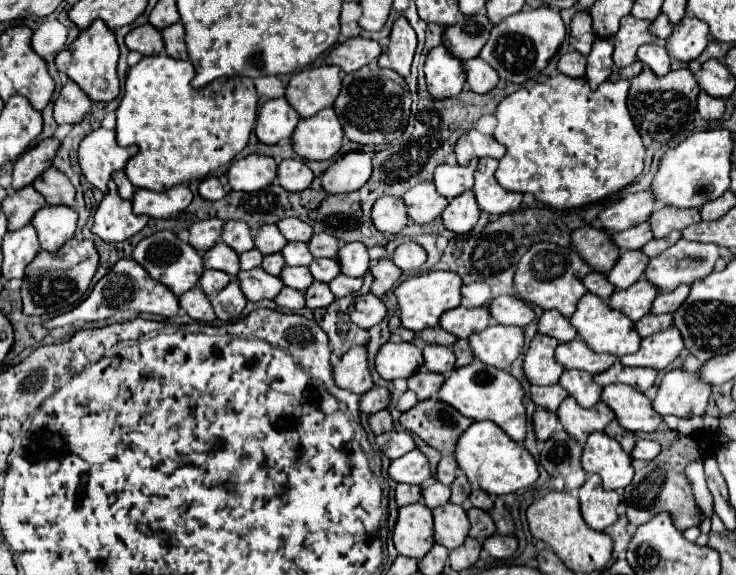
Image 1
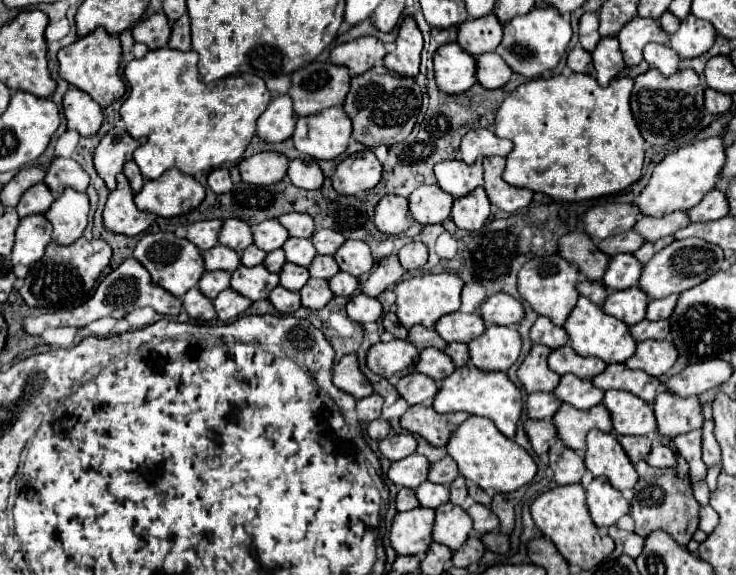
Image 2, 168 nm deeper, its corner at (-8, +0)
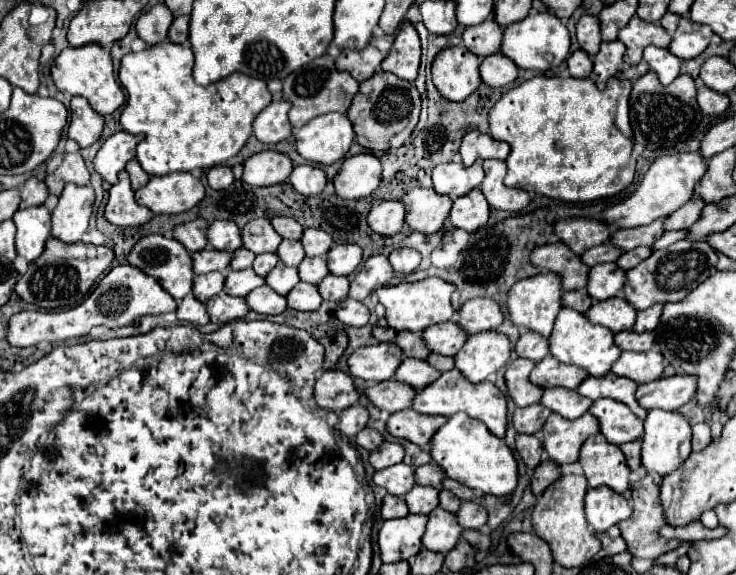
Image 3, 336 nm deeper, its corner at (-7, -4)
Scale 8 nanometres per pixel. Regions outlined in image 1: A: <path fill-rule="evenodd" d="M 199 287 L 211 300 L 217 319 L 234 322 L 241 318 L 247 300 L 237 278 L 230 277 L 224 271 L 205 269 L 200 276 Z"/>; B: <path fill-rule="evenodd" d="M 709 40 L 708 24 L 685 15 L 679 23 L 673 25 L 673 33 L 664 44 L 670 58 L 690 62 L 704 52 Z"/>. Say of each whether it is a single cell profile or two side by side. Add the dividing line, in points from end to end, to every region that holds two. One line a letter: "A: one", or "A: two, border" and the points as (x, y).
A: two, border (233, 278), (221, 289), (211, 300)
B: one

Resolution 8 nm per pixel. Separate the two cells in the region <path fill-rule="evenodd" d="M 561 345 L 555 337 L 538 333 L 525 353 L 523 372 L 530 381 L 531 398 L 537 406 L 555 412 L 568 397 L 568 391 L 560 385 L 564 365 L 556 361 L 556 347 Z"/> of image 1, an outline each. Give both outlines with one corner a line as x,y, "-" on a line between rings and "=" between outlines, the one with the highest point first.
538,333
525,353
523,372
531,385
548,386
559,383
565,370
564,365
556,361
556,347
561,345
555,337
=
560,382
548,386
531,385
529,391
532,400
537,406
542,406
543,409
553,412
568,397
568,391
560,385

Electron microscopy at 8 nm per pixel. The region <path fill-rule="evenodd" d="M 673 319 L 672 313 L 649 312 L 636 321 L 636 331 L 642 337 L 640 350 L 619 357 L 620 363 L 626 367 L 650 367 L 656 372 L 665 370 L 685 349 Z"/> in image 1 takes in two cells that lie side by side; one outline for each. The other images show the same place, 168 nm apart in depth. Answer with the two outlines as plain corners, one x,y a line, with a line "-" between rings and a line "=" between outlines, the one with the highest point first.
649,312
642,319
635,322
636,331
638,331
640,337
646,338
657,331
664,331
671,327
673,319
672,313
657,314
=
674,324
664,331
642,338
640,350
619,357
626,367
650,367
656,372
665,370
685,349
681,333

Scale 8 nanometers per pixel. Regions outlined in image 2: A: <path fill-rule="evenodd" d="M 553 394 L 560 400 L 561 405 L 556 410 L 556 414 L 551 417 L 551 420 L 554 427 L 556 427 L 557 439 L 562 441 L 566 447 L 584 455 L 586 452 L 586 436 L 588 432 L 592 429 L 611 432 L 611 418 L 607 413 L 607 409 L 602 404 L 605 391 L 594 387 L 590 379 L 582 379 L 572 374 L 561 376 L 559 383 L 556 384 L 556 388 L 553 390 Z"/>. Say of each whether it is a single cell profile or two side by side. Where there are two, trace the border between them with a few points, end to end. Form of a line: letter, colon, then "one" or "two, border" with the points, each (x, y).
A: two, border (561, 404), (571, 404), (579, 409), (601, 404)

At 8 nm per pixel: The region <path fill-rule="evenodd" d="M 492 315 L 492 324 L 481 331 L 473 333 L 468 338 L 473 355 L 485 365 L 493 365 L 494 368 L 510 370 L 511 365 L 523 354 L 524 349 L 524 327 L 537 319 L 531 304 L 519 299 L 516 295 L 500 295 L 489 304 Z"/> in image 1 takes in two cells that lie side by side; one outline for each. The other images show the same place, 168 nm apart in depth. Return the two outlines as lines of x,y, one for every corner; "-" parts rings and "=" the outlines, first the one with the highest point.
500,295
489,304
492,323
504,326
526,327
537,319
531,304
519,299
516,295
=
492,323
480,333
473,333
468,338
473,355
485,365
493,365
494,368
510,370
511,365
523,354
524,328
518,326
504,326

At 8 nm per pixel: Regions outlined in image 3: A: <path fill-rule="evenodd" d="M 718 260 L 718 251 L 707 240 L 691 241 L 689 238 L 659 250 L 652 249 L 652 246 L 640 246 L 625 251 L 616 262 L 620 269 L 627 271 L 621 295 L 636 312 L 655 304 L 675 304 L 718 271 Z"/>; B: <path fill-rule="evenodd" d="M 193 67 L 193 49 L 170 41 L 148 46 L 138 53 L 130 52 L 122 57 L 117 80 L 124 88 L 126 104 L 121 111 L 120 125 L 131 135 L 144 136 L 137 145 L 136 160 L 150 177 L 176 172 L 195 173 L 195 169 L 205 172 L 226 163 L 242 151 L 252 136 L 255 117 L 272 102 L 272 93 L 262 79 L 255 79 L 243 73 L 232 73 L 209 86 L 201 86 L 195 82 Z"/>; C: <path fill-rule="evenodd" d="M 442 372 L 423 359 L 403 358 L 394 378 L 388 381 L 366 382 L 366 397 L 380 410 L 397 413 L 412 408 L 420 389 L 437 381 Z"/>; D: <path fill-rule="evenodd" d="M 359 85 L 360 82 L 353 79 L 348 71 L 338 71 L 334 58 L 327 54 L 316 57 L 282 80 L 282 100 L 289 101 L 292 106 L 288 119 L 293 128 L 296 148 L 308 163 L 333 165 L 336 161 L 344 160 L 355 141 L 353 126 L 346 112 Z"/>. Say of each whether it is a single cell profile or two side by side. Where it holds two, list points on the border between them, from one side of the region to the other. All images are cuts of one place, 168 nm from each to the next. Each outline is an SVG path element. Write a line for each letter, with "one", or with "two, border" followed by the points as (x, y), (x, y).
A: two, border (654, 250), (636, 265), (626, 270)
B: one
C: two, border (393, 378), (409, 384), (418, 391)
D: two, border (345, 114), (335, 111), (325, 112), (311, 118), (293, 131)

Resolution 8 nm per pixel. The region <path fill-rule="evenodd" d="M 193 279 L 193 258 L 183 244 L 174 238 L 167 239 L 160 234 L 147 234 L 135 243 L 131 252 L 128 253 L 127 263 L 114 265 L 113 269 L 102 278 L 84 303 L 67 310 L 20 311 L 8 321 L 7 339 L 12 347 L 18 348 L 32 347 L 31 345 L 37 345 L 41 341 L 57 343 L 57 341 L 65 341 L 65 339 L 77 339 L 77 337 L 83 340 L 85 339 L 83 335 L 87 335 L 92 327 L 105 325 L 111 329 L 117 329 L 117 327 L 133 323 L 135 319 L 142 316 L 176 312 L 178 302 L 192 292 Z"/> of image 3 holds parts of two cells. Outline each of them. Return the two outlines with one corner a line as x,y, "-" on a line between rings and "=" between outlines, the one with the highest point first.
147,234
135,243
131,252
128,253
127,263
143,271
148,276
154,277
161,285
161,288
167,291
175,302
182,301
192,292
194,271
193,258
189,250
173,239
160,234
=
128,263
116,264
113,269
102,278
88,298
81,305
72,309
53,311
35,310
20,311
8,321
7,339
12,347
27,348
37,345
41,341
65,341
65,339
85,339
83,335
89,329
105,325
111,329
123,327
133,323
135,319
146,315
161,315
176,312
178,302
161,288
154,277

